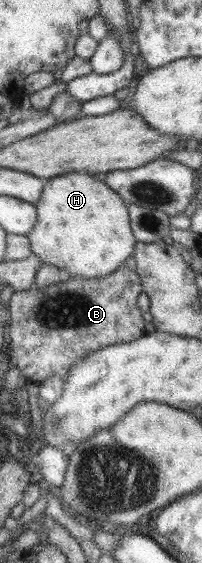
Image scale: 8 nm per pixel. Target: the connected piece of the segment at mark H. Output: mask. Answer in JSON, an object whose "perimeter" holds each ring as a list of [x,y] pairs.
{"perimeter":[[[63,173],[44,182],[39,199],[34,204],[36,222],[27,233],[30,252],[34,253],[41,264],[52,265],[61,269],[64,277],[94,277],[113,273],[125,264],[125,259],[134,252],[136,239],[133,237],[126,204],[112,189],[101,180],[87,173]]]}

